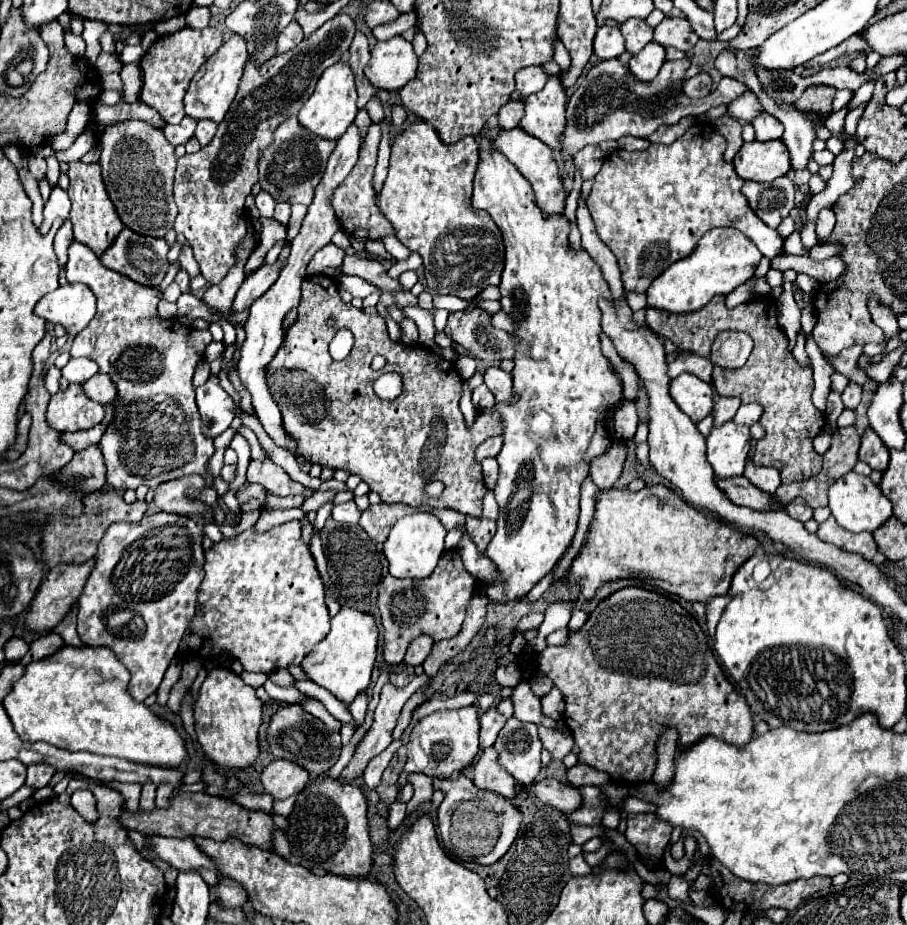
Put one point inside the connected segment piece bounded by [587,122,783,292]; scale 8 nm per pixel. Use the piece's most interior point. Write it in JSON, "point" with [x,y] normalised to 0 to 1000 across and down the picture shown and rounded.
{"point":[718,225]}

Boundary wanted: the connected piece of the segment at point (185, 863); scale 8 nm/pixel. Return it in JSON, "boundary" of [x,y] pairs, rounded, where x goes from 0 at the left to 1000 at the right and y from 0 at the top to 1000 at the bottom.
{"boundary":[[[140,897],[142,908],[158,928],[178,928],[197,943],[217,943],[230,958],[239,956],[241,943],[235,932],[217,917],[213,906],[178,906],[173,902],[155,902]]]}

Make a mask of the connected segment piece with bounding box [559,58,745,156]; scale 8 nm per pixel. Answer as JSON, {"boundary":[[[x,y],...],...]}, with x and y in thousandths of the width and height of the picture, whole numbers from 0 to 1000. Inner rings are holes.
{"boundary":[[[760,63],[733,67],[727,80],[716,86],[707,89],[700,86],[700,82],[680,65],[665,65],[663,69],[654,71],[643,89],[636,93],[632,104],[625,112],[625,134],[621,141],[619,154],[619,166],[621,169],[634,169],[636,162],[654,156],[658,158],[665,151],[682,151],[691,145],[716,149],[729,134],[746,134],[755,125],[773,125],[782,117],[802,112],[815,102],[819,102],[821,91],[813,89],[810,84],[795,84],[788,102],[777,104],[775,108],[762,108],[753,102],[751,89],[753,78],[760,74]]]}

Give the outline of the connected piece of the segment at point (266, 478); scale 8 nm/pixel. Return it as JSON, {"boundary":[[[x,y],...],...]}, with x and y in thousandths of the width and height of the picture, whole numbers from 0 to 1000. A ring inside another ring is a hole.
{"boundary":[[[297,495],[286,499],[286,497],[277,497],[275,506],[272,506],[272,521],[283,521],[290,523],[297,532],[308,534],[308,536],[319,536],[319,534],[334,534],[336,538],[345,536],[347,530],[345,528],[336,528],[330,521],[323,521],[319,517],[319,512],[301,502]]]}

